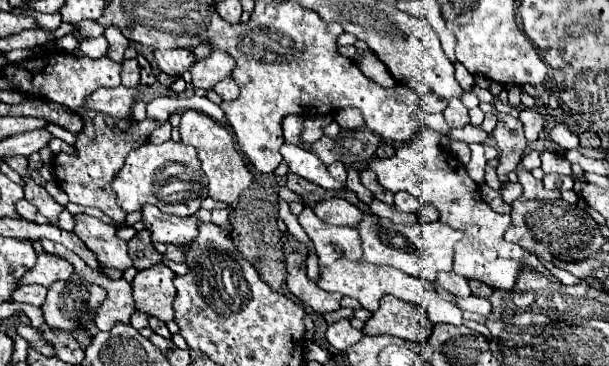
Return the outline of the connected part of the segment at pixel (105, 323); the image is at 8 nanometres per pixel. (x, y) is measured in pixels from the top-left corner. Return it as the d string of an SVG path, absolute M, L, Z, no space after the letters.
M40 240L40 244L42 244L42 248L46 250L46 252L50 252L50 254L58 254L58 256L62 256L62 258L66 258L72 266L74 266L74 270L78 272L78 274L82 274L86 280L90 280L90 282L94 282L94 284L100 284L104 290L106 290L106 300L104 300L104 304L102 304L102 308L98 308L98 316L96 316L96 326L98 326L98 330L104 330L104 332L108 332L112 326L114 326L114 322L128 322L130 320L130 316L136 312L136 306L134 306L134 298L132 298L132 286L124 280L124 278L120 278L120 280L110 280L106 274L100 274L100 272L94 272L92 268L88 268L82 260L80 260L80 256L78 254L74 254L72 250L68 250L66 246L62 246L62 244L56 244L56 242L52 242L52 240Z

